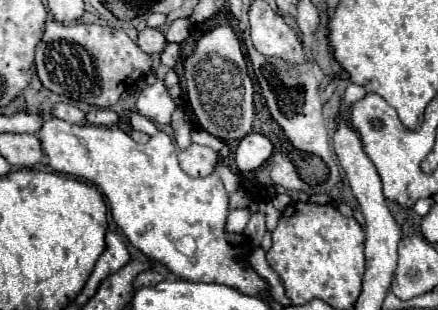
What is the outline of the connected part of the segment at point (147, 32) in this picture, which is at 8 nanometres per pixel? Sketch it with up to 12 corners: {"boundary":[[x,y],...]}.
{"boundary":[[160,29],[138,33],[138,47],[144,53],[162,53],[168,45]]}

